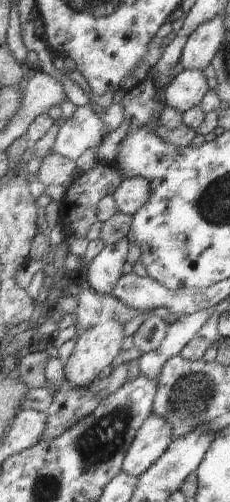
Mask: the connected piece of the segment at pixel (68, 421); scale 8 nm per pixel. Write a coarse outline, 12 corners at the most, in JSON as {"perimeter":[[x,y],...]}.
{"perimeter":[[127,366],[55,394],[43,439],[60,438],[126,382]]}

